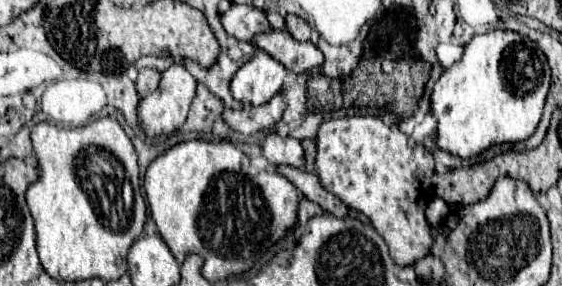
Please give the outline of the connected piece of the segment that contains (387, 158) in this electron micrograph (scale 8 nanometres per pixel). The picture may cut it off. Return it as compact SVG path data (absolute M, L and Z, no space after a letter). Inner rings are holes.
M380 116L322 122L316 136L314 164L320 184L328 192L338 196L348 208L368 216L376 232L386 240L398 266L410 266L430 254L434 240L424 210L434 198L434 158L422 144L412 146L398 124L386 124Z

